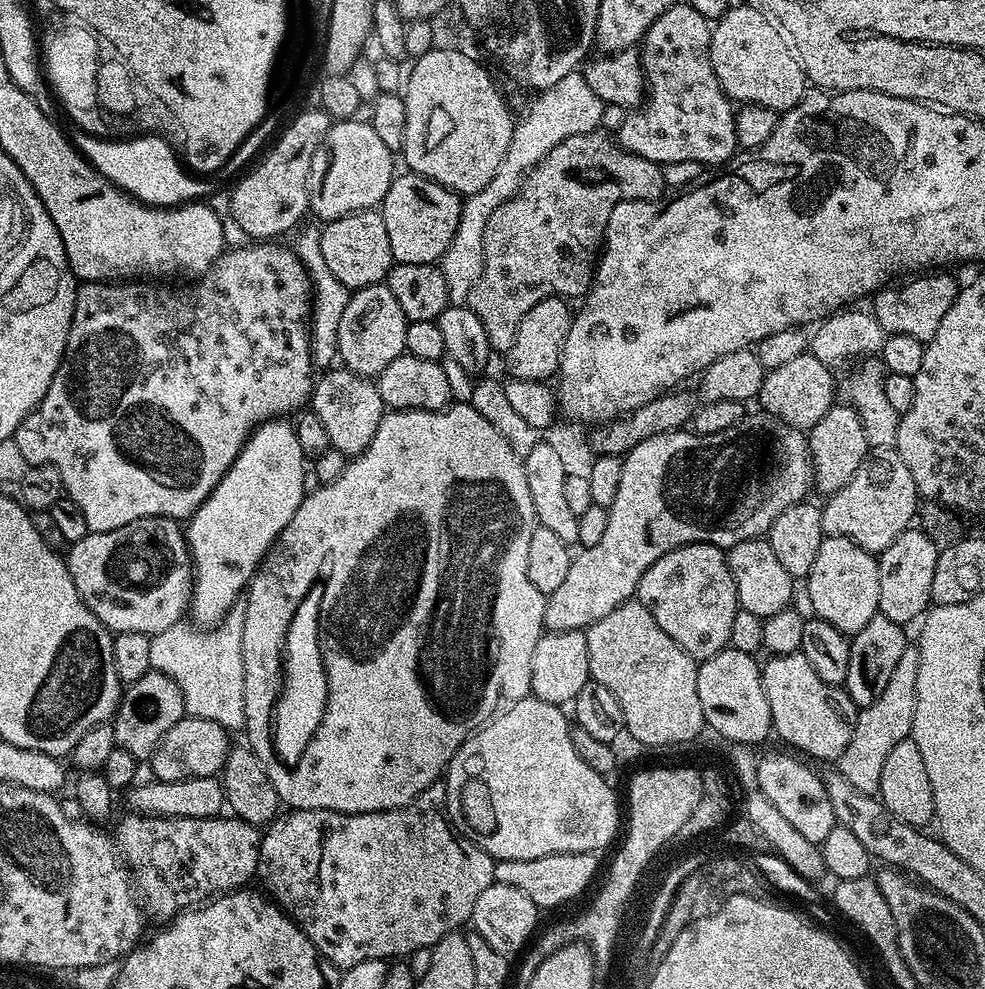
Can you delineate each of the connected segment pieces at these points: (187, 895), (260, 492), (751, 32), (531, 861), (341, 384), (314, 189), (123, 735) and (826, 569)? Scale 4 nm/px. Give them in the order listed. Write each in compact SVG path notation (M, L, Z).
M128 814L114 831L116 847L123 863L134 873L147 915L164 920L160 922L171 921L209 898L243 889L260 867L261 835L257 825L228 814L210 818Z
M284 418L267 420L248 437L243 450L238 458L234 458L218 486L214 486L202 506L198 506L198 510L188 517L186 539L194 569L190 616L193 616L191 619L201 629L215 628L223 622L224 615L241 599L249 580L256 573L257 565L268 555L268 549L272 547L286 522L294 518L294 510L298 510L306 495L304 464L306 465L306 458L302 454L302 446L298 446L295 427Z
M752 4L729 7L728 13L715 21L708 47L710 62L729 100L766 106L777 114L783 114L789 112L806 94L802 62L784 35L779 19Z
M567 852L566 854L546 854L542 858L522 858L521 860L498 860L494 863L493 881L497 884L514 886L522 890L536 903L537 909L560 908L571 900L576 900L588 888L588 883L600 868L601 857L595 852Z
M343 366L333 367L321 376L324 377L321 380L319 377L312 385L310 410L318 414L322 426L326 426L326 435L333 448L342 450L342 454L350 458L360 456L366 446L370 446L374 433L378 430L378 422L382 422L386 411L376 380L354 374Z
M367 119L335 121L322 138L308 175L308 207L320 222L337 220L351 212L366 212L384 203L394 179L394 154L378 139Z
M153 671L142 674L138 682L123 689L120 706L111 721L114 726L116 747L130 750L130 754L134 754L137 762L147 761L156 753L162 738L179 720L184 719L185 715L182 690L178 690L178 686L170 677Z
M825 536L806 578L815 619L830 622L840 632L854 634L878 615L878 559L850 538Z

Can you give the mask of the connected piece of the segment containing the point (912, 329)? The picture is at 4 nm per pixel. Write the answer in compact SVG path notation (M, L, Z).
M940 270L937 276L932 274L920 274L917 280L908 280L897 288L885 286L875 293L876 308L874 315L876 321L884 327L888 334L910 334L910 338L918 338L922 341L930 341L938 330L946 310L954 306L954 298L958 291L958 283L952 276L947 276L947 271Z

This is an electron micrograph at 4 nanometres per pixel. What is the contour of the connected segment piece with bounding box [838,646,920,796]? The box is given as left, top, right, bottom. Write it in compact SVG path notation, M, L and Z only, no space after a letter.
M909 646L902 650L902 659L886 682L886 690L874 698L872 704L863 705L859 709L854 726L854 734L850 734L850 743L842 750L838 761L838 770L846 782L854 790L867 796L876 796L882 782L882 766L886 762L890 750L898 746L898 742L909 739L914 726L914 706L916 705L916 687L918 686L918 654L919 647Z

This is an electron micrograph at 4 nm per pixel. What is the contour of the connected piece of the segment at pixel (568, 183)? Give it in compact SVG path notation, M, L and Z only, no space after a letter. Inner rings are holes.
M604 130L579 132L558 142L558 146L554 146L554 150L550 150L550 154L546 154L542 162L535 164L524 177L524 183L516 193L502 202L502 206L498 206L498 210L494 210L490 218L486 218L482 234L482 274L468 291L466 304L482 321L493 353L508 353L522 318L526 318L526 314L530 314L530 310L534 310L538 302L551 296L580 298L587 293L592 286L604 242L604 231L610 222L614 206L618 206L623 200L656 202L665 195L663 192L666 192L663 167L647 160L645 156L627 152L613 137L611 140Z

